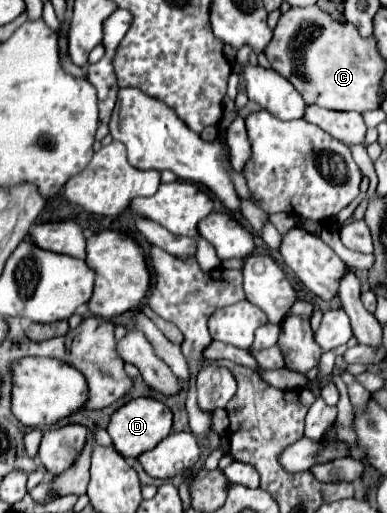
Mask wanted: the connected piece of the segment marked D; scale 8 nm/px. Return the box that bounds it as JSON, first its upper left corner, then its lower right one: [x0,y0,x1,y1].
[107,398,173,458]

